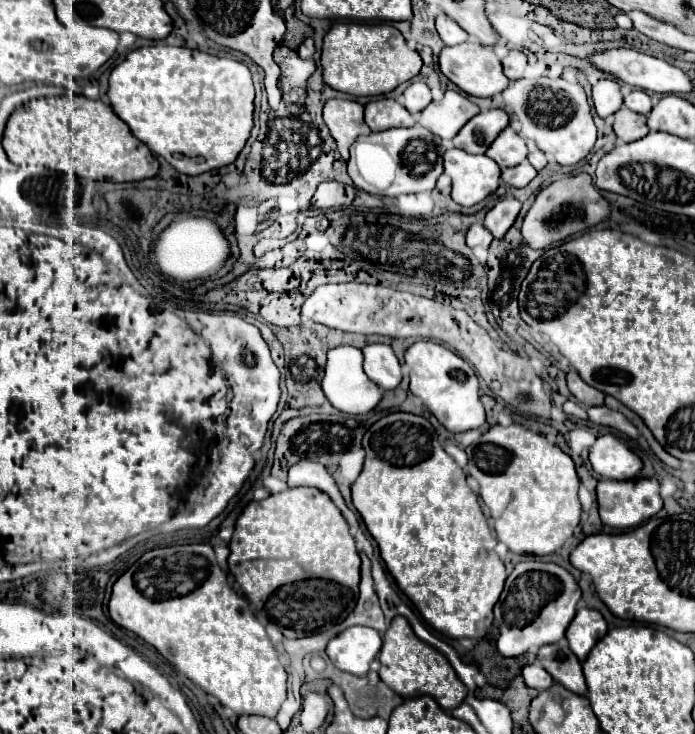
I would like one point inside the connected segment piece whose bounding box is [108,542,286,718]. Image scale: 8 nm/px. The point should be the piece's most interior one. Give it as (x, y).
(178, 599)

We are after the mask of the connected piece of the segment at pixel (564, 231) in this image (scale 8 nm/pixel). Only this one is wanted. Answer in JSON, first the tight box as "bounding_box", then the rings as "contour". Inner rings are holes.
{"bounding_box":[522,174,608,250],"contour":[[[588,174],[566,176],[538,192],[536,202],[524,218],[522,236],[530,248],[546,250],[552,244],[560,244],[576,232],[584,232],[590,226],[596,226],[604,218],[608,218],[608,202],[600,196],[598,188],[592,184],[592,178]]]}

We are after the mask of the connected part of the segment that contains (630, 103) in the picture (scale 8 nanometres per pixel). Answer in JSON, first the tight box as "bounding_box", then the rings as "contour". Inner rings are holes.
{"bounding_box":[624,90,652,114],"contour":[[[632,90],[628,96],[624,96],[624,106],[638,114],[648,114],[652,110],[652,98],[644,90]]]}

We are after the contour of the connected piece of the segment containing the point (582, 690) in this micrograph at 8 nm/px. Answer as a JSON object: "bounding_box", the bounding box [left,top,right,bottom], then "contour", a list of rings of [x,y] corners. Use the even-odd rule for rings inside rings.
{"bounding_box":[538,640,586,696],"contour":[[[566,640],[542,646],[538,650],[538,662],[540,666],[562,686],[568,690],[584,696],[586,694],[586,682],[582,674],[580,660],[572,654]]]}

